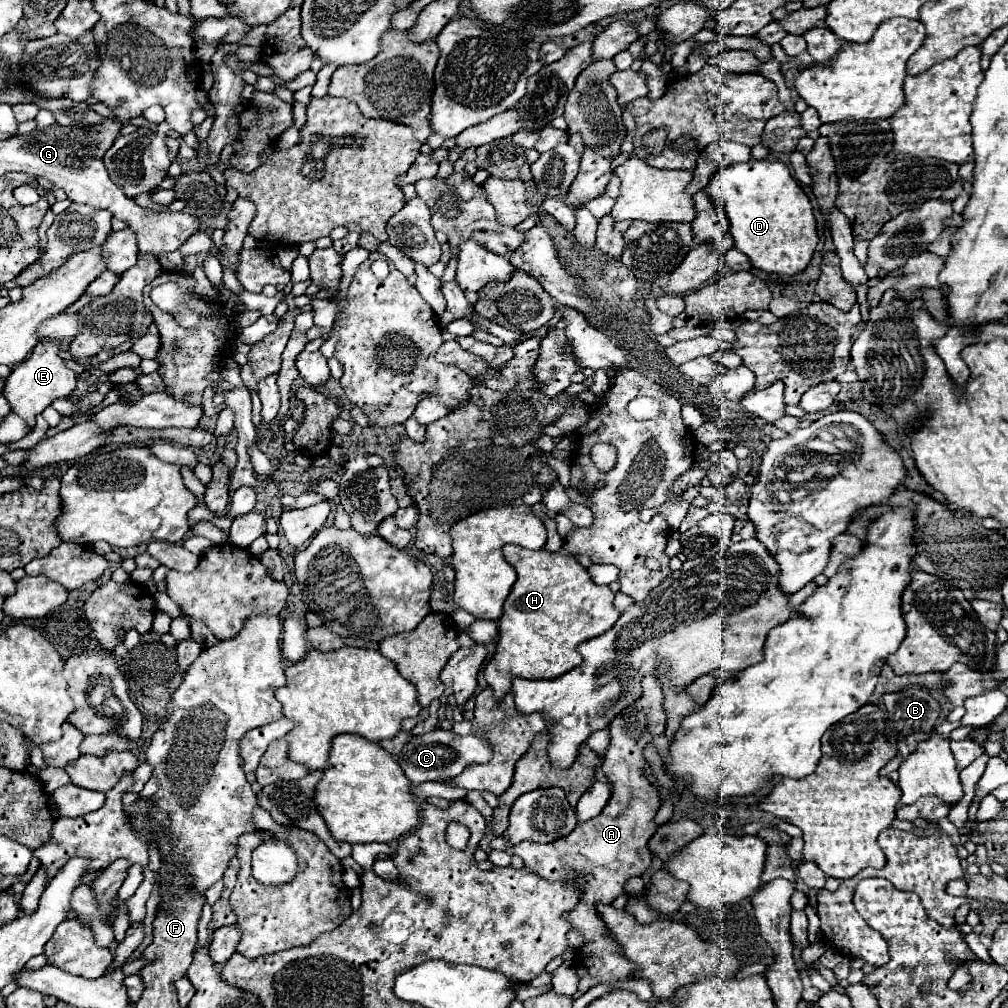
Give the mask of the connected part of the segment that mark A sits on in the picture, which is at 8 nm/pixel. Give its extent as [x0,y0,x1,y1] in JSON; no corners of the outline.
[512,675,666,991]

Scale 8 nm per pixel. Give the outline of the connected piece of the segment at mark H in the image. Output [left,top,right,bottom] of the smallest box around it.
[484,545,620,699]

